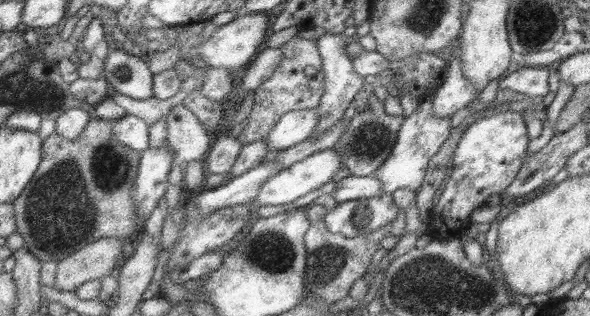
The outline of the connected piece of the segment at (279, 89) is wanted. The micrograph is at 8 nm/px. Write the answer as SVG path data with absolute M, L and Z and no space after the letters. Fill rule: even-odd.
M292 36L281 47L281 61L278 62L273 74L254 90L253 106L246 118L247 125L236 137L242 145L264 139L285 113L301 109L316 109L319 104L324 87L324 72L316 41ZM307 66L315 68L316 73L312 77L306 77L303 74L304 67Z

